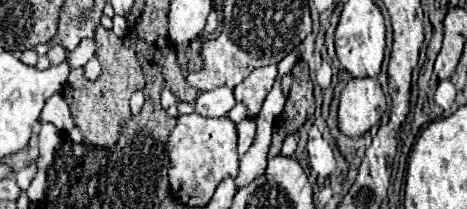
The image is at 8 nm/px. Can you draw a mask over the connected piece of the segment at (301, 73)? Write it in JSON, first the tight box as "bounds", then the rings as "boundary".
{"bounds":[273,60,315,154],"boundary":[[[299,60],[295,68],[291,70],[293,86],[291,94],[287,98],[285,110],[281,114],[281,120],[273,132],[273,154],[279,154],[281,144],[287,134],[295,134],[309,118],[311,112],[315,112],[315,100],[313,100],[313,82],[309,76],[309,66],[305,60]]]}

